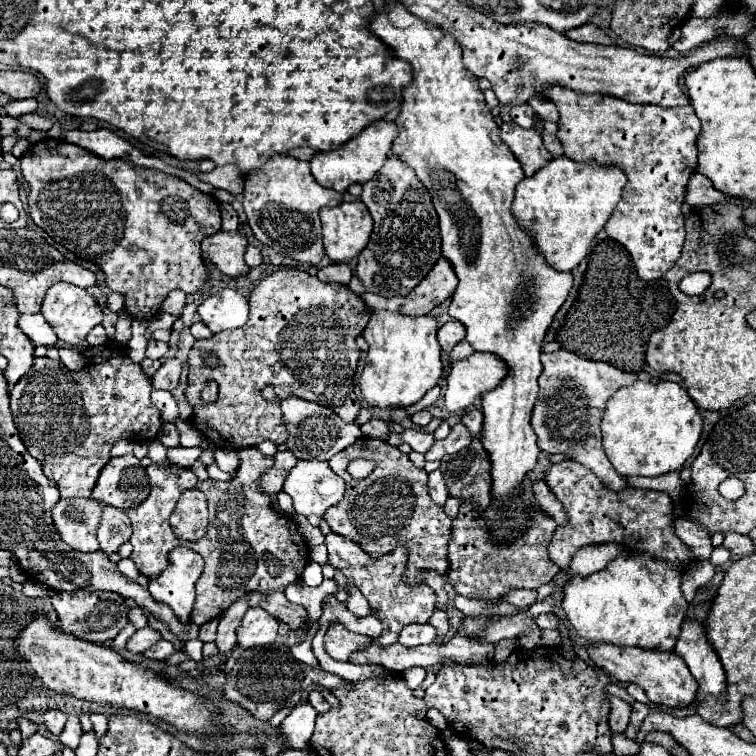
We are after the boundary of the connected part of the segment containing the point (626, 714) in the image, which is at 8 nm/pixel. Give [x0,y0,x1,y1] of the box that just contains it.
[608,696,630,734]

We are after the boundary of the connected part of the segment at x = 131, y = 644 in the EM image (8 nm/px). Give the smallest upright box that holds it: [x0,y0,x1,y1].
[126,628,162,654]

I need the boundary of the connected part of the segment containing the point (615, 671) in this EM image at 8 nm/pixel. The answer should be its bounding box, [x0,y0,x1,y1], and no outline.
[588,642,698,708]

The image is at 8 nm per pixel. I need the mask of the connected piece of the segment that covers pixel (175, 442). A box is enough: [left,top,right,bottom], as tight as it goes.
[158,422,180,448]

